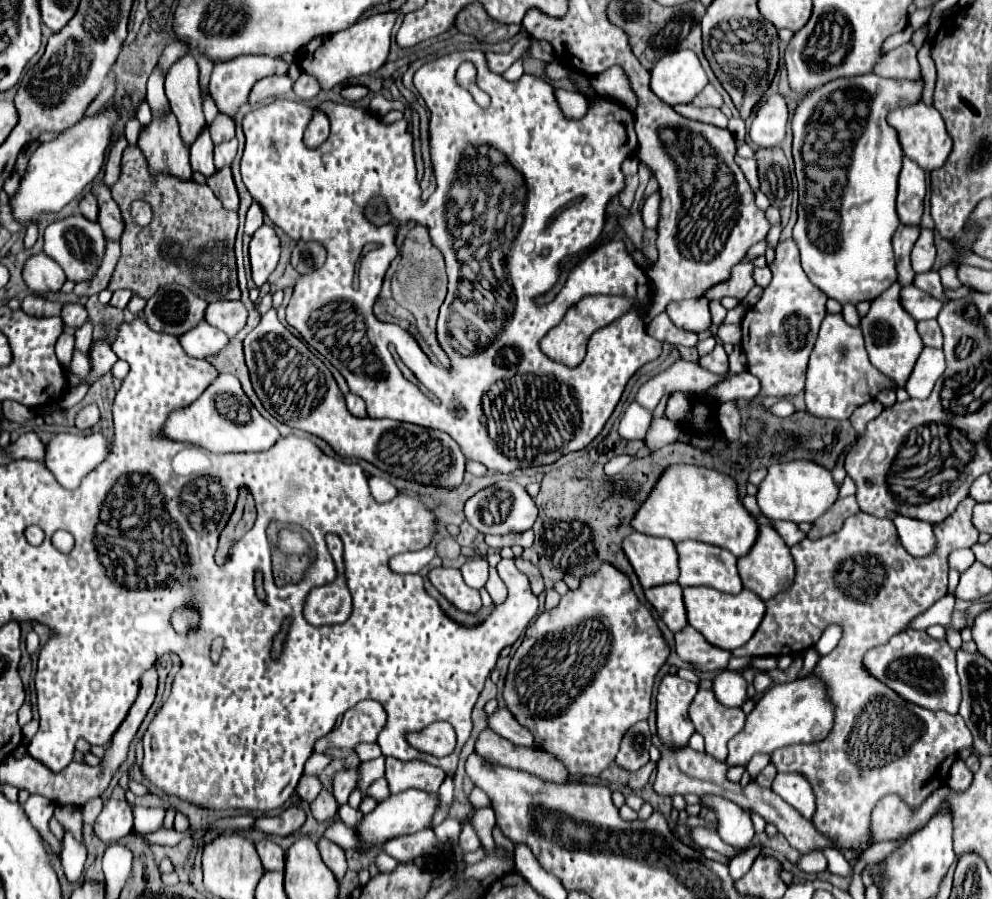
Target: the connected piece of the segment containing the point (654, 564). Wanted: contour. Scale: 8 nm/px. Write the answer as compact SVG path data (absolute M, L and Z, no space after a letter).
M633 531L623 541L623 551L645 589L677 581L677 547L671 539Z

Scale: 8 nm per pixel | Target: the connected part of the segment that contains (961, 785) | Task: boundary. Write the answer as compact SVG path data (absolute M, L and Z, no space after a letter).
M957 759L957 763L953 763L953 767L949 771L947 785L953 791L965 791L969 787L969 783L973 783L973 773L967 769L967 765L961 759Z

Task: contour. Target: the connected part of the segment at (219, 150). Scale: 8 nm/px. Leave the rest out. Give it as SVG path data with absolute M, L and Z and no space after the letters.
M237 139L217 145L217 147L215 147L215 167L217 167L217 169L229 167L229 165L233 163L235 155L237 155Z

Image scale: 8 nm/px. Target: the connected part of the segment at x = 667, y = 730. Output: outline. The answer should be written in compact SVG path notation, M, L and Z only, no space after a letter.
M665 675L657 693L657 734L665 747L687 747L695 727L687 709L697 695L697 685L677 675Z

